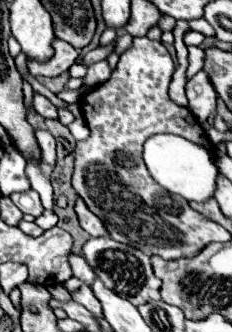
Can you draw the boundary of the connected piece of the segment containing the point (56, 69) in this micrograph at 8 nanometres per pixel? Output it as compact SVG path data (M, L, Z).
M56 40L54 56L44 64L28 60L28 70L32 76L60 76L76 62L76 58L78 58L78 50L72 44L68 44L64 40Z

